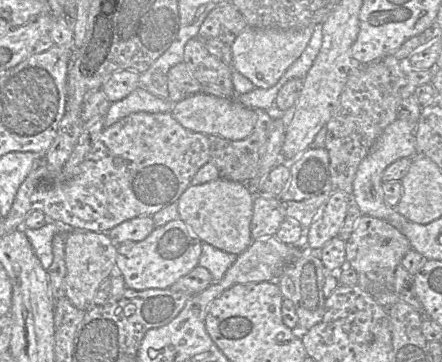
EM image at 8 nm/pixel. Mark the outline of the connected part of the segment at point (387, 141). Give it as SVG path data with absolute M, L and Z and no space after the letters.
M399 119L389 124L378 137L366 157L360 163L354 181L352 200L363 214L381 218L401 231L404 218L394 206L389 205L383 194L383 172L394 161L402 157L414 157L417 153L417 144L414 131Z

